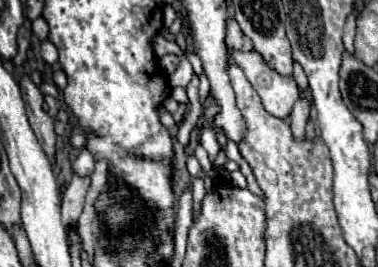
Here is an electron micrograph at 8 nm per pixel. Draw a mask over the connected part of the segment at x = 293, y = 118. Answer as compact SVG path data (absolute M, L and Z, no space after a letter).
M300 97L290 113L290 127L296 135L296 139L304 139L304 129L306 129L306 119L308 119L308 111L310 111L310 99L308 97Z

